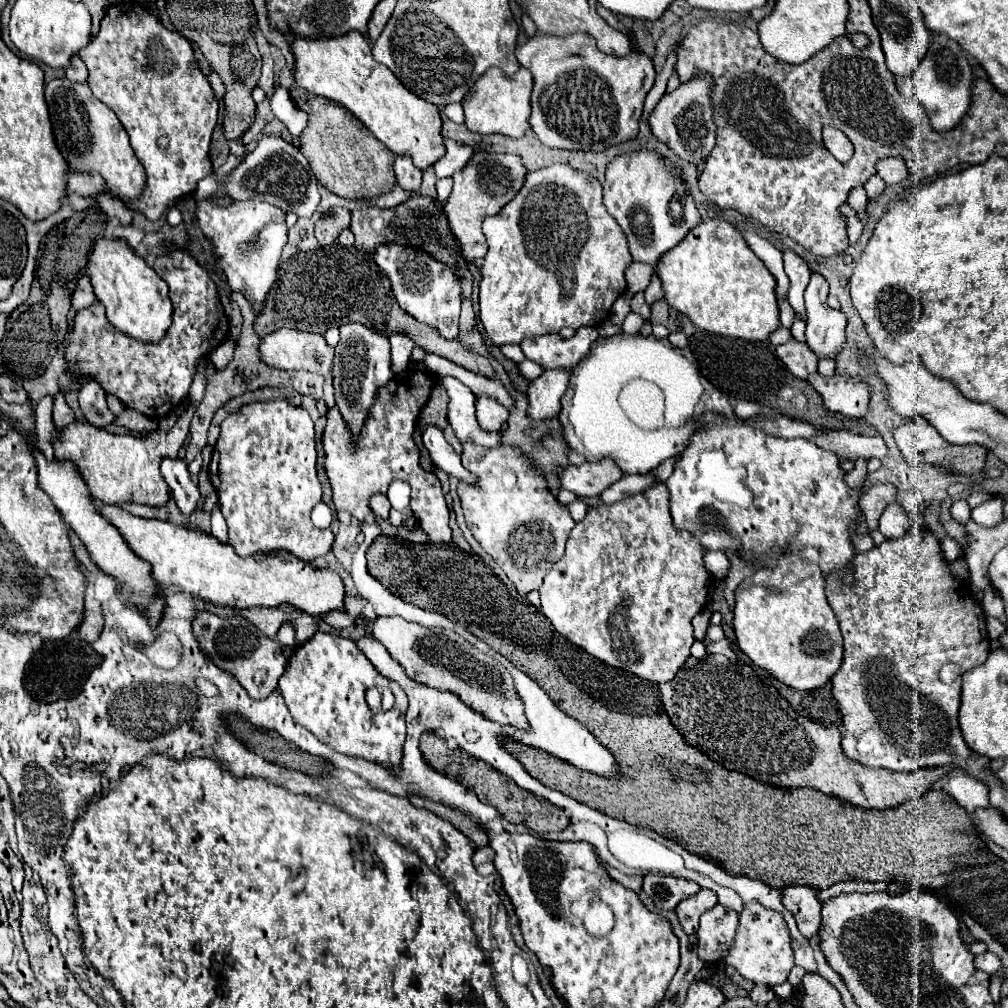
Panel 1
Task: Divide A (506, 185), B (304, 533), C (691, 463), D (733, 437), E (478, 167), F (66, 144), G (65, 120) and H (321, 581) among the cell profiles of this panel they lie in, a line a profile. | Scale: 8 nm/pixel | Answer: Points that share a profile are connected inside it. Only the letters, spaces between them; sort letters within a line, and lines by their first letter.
A E
B
C D
F G
H

